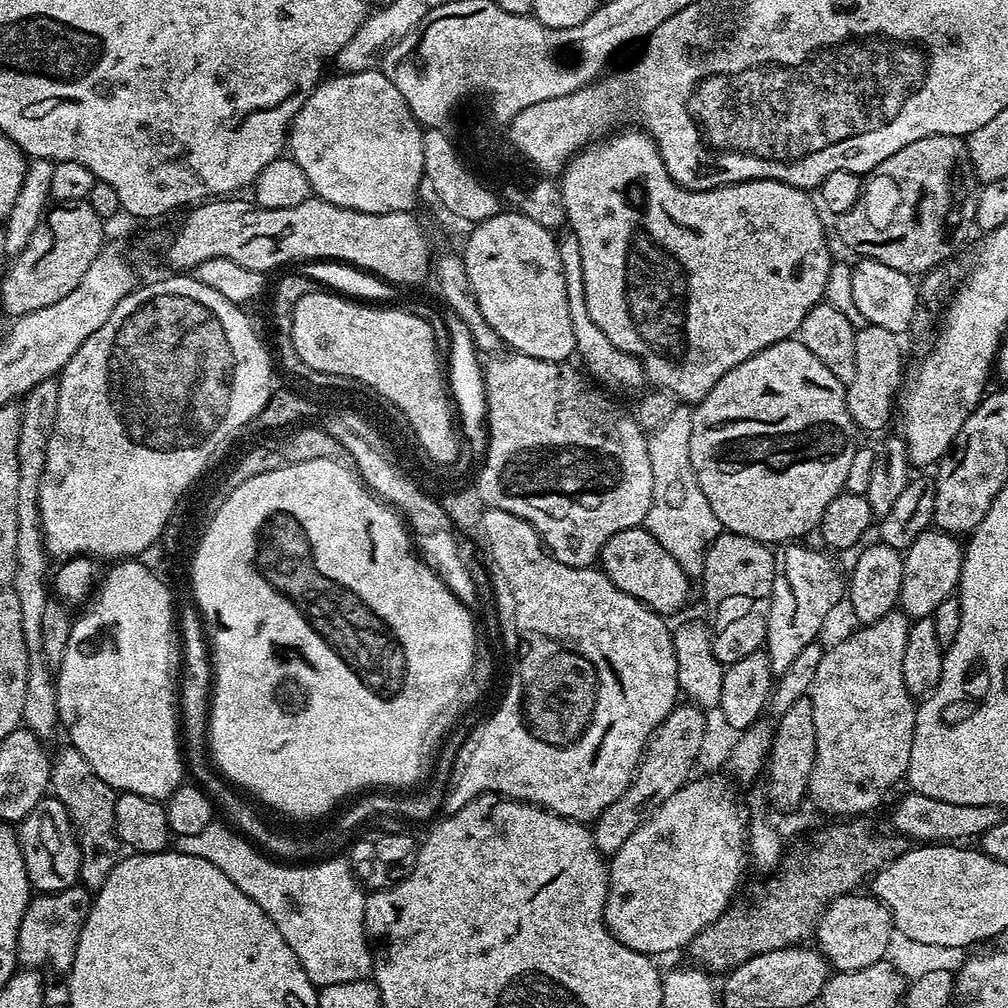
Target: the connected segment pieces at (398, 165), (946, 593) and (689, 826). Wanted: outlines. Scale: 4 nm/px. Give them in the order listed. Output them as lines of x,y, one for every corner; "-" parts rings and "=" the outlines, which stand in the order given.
373,70
370,72
350,72
335,75
332,77
329,75
327,78
321,79
320,83
313,88
311,94
306,98
306,102
298,110
296,117
292,120
286,137
286,144
290,149
291,159
296,160
298,166
302,166
302,174
306,174
313,193
326,202
334,202
334,206
342,206
350,210
362,210
366,214
412,212
415,209
416,195
420,192
420,184
422,188
422,185
425,183
424,159
422,158
422,142
424,141
425,129
414,118
406,98
402,98
402,94
398,94
398,89
394,86
394,82
390,82
390,78
386,78
383,71
=
927,530
918,534
912,545
903,553
902,590
900,591
899,611
912,620
931,616
941,602
946,602
960,587
960,575
964,562
965,545
959,544
951,532
=
704,776
701,780
697,778
689,779
688,783
682,785
678,790
674,790
674,794
670,794
670,798
666,798
666,802
662,802
660,809
650,817
646,822
642,822
642,826
638,826
638,830
634,830
634,834
630,834
630,838
626,838
626,842
622,842
622,850
615,852
608,864
608,901
604,907
604,918
608,921
608,929
620,939
626,946
630,946
630,950
638,950
644,956
659,958
663,952
676,952
687,949
699,932
706,927
707,924
713,924
723,912
728,911
733,903
732,895
736,892
736,887
740,884
740,871
744,868
744,860
746,862
746,812
736,801
736,792
723,780
720,776

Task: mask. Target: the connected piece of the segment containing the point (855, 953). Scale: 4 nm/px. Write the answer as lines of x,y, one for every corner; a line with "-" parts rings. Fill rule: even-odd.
849,894
831,900
814,933
819,951
838,972
866,970
866,966
874,966
874,962
885,959
886,946
894,929
892,915
884,903
871,894
860,895

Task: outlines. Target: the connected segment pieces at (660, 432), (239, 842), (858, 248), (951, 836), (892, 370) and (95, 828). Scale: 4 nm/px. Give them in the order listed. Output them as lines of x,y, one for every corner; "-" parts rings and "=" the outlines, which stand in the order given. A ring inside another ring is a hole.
677,406
674,414
670,414
670,418
666,418
666,422
648,436
650,470
654,470
654,498
643,527
651,536
658,538
662,550
682,566
689,578
700,578
704,574
706,550
722,529
714,510
710,510
710,502
706,502
706,494
702,494
702,486
698,486
698,478
690,462
692,413
691,407
=
214,822
199,834
175,837
175,851
194,854
194,858
206,858
206,862
214,862
214,866
218,866
218,870
222,870
222,874
226,874
226,878
230,878
230,882
234,882
234,886
238,886
238,890
246,894
246,898
258,902
258,906
262,906
265,914
278,926
278,934
286,938
286,946
294,950
298,962
306,970
306,978
310,978
317,989
334,986
338,982
365,979
373,971
374,952
370,947
369,934
364,928
366,892
356,879
351,863
347,859
331,858
313,862
314,864
308,864
305,868
291,868
288,865
291,863
269,858
235,827
224,824
=
927,136
918,138
918,142
910,142
910,146
902,146
898,154
890,154
886,162
863,177
858,202
849,212
835,217
834,224
841,242
850,251
857,252
857,257
883,262
913,278
939,269
940,263
952,252
956,231
974,216
976,197
967,196
969,173
963,172
967,164
968,149
959,136
=
911,790
905,793
892,808
892,824
901,837
912,839
912,842
972,842
1006,818
1005,809
998,806
958,806
954,802
926,798
926,794
=
868,324
856,330
854,378
850,378
846,385
846,406
850,410
853,425
861,433
880,432
891,420
893,423
894,409
897,407
902,381
906,375
900,340
901,337
897,333
885,330
882,326
=
64,746
60,757
51,761
51,795
62,806
66,806
72,828
76,831
76,841
80,847
79,883
89,890
101,888
110,878
110,870
122,859
122,845
114,826
114,802
118,795
71,746

